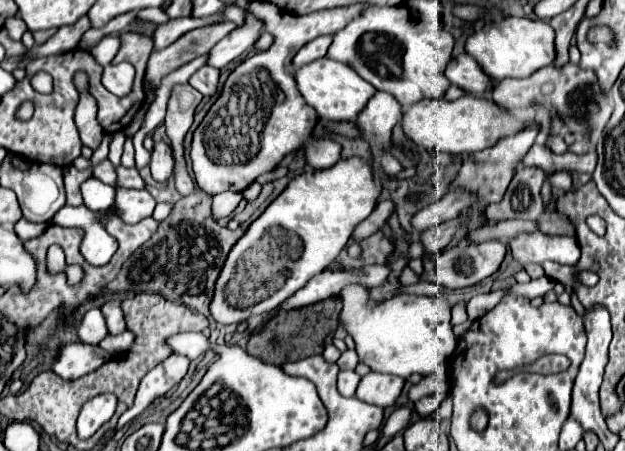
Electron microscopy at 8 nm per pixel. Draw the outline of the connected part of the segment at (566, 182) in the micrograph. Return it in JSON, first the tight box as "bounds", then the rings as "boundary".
{"bounds":[549,172,573,191],"boundary":[[[559,172],[549,178],[552,187],[570,191],[573,185],[572,178],[568,172]]]}

